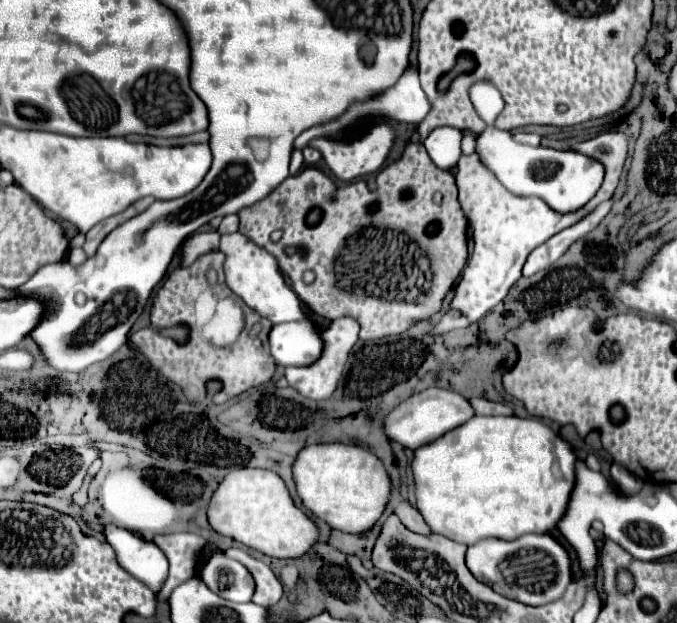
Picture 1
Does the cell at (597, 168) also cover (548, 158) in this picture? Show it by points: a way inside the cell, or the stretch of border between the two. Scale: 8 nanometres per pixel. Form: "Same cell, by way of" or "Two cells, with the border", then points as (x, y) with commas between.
Same cell, by way of (589, 176), (578, 172), (569, 160)

